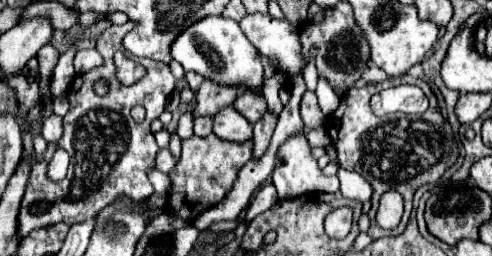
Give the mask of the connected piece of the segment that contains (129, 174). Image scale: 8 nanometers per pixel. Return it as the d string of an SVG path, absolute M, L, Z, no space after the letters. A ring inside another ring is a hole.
M126 22L122 26L110 26L106 32L102 32L96 50L102 54L104 66L92 68L86 74L76 74L70 84L70 90L66 94L70 110L64 116L64 136L58 142L58 146L70 154L68 176L62 182L50 182L46 178L46 164L50 162L56 146L48 146L42 158L32 154L30 176L18 212L20 238L30 234L32 230L50 224L84 222L96 216L108 204L112 204L120 192L128 194L132 200L146 200L154 192L148 180L148 172L154 168L154 160L160 148L150 132L150 124L164 112L168 96L174 92L176 78L164 62L156 62L150 58L134 58L134 62L146 66L148 74L134 86L124 86L122 82L118 82L112 56L116 50L124 50L122 38L134 26L134 22ZM98 78L106 78L110 82L110 92L106 98L94 94L92 86ZM136 104L142 104L146 110L146 120L142 124L136 124L130 118L130 110Z

